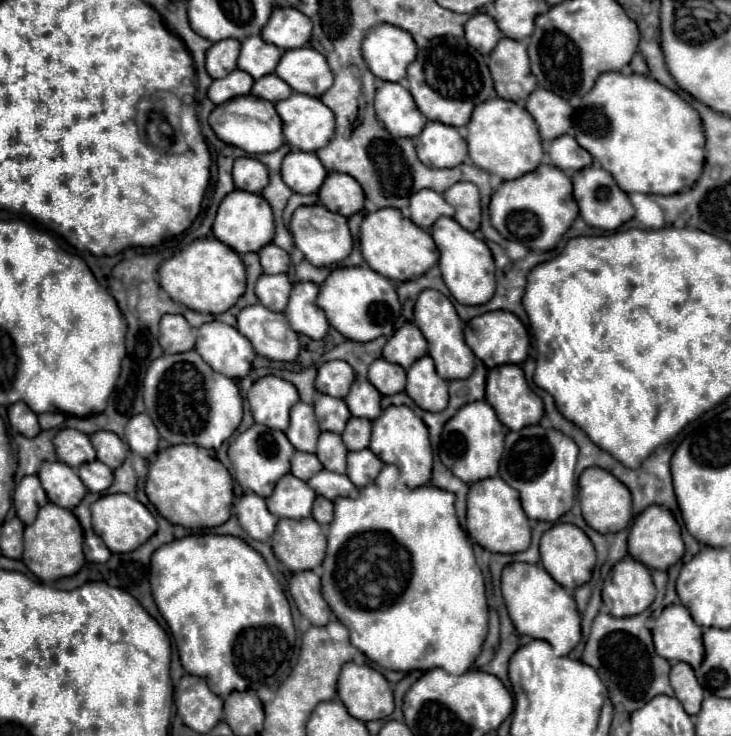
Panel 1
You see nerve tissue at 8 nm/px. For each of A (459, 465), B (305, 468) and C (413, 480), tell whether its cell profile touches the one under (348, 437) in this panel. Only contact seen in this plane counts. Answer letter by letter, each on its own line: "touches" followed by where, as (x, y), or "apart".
A: apart
B: apart
C: touches (370, 434)

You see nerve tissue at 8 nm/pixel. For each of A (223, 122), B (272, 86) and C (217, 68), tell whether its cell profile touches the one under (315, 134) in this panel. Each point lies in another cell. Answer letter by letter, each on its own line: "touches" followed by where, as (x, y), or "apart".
A: touches (282, 127)
B: touches (284, 98)
C: apart

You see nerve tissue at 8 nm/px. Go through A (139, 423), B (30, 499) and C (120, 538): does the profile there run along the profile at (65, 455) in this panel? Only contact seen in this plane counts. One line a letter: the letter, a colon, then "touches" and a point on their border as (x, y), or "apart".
A: apart
B: apart
C: apart

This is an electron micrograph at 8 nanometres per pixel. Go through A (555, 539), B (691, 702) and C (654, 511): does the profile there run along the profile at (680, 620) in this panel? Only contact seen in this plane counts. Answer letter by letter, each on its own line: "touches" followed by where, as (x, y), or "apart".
A: apart
B: touches (687, 664)
C: apart

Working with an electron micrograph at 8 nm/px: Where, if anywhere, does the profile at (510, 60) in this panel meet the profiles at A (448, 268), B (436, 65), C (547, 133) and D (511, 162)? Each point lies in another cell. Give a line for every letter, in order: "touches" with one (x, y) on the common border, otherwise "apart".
A: apart
B: touches (490, 76)
C: touches (529, 94)
D: touches (507, 99)

